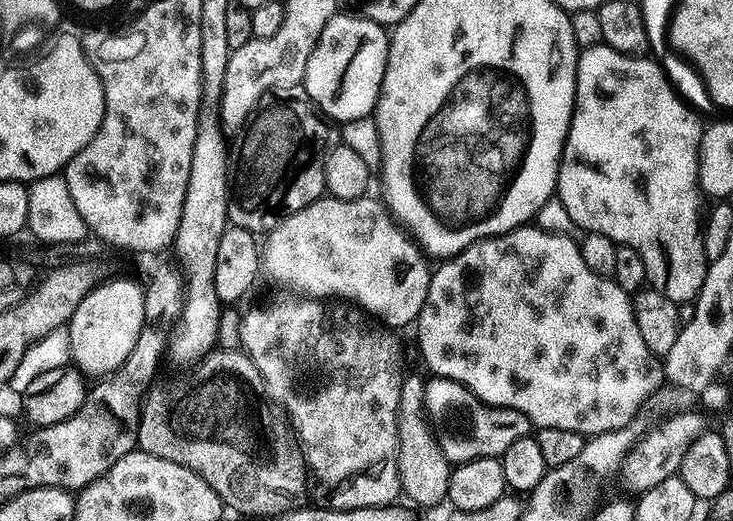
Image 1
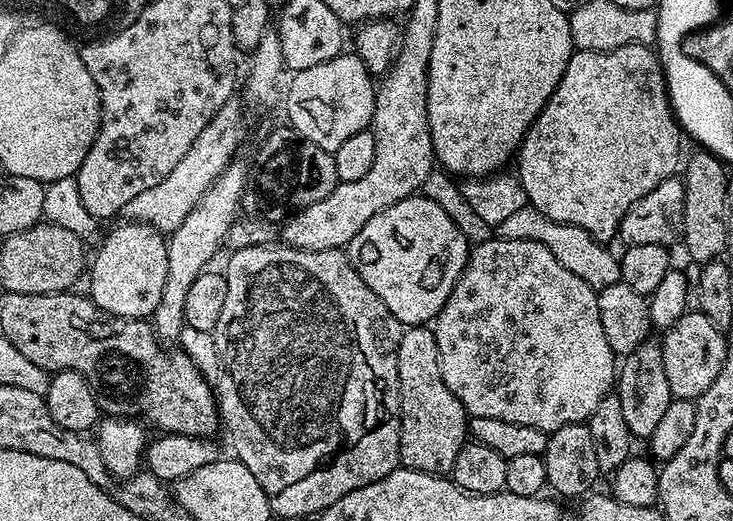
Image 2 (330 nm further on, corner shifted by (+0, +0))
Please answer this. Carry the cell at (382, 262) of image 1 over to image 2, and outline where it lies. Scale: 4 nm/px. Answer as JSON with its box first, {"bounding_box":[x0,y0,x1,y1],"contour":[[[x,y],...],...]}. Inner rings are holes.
{"bounding_box":[346,194,470,326],"contour":[[[417,194],[407,196],[402,202],[394,202],[394,206],[374,214],[374,218],[370,218],[370,222],[366,222],[366,226],[354,234],[346,251],[362,282],[366,282],[366,286],[370,286],[370,290],[374,290],[374,294],[386,302],[386,310],[390,310],[390,314],[394,314],[401,325],[424,326],[435,321],[446,298],[450,298],[450,290],[454,290],[468,261],[470,245],[462,230],[454,224],[454,219],[438,203],[423,194]]]}

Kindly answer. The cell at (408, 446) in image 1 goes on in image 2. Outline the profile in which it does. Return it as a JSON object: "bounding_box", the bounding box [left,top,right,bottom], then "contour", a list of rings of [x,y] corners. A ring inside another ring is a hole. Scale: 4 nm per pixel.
{"bounding_box":[396,327,470,476],"contour":[[[405,327],[396,353],[400,379],[400,463],[432,476],[444,476],[451,473],[454,458],[458,458],[458,450],[466,442],[470,417],[462,402],[450,394],[450,386],[442,382],[438,342],[431,327]]]}

